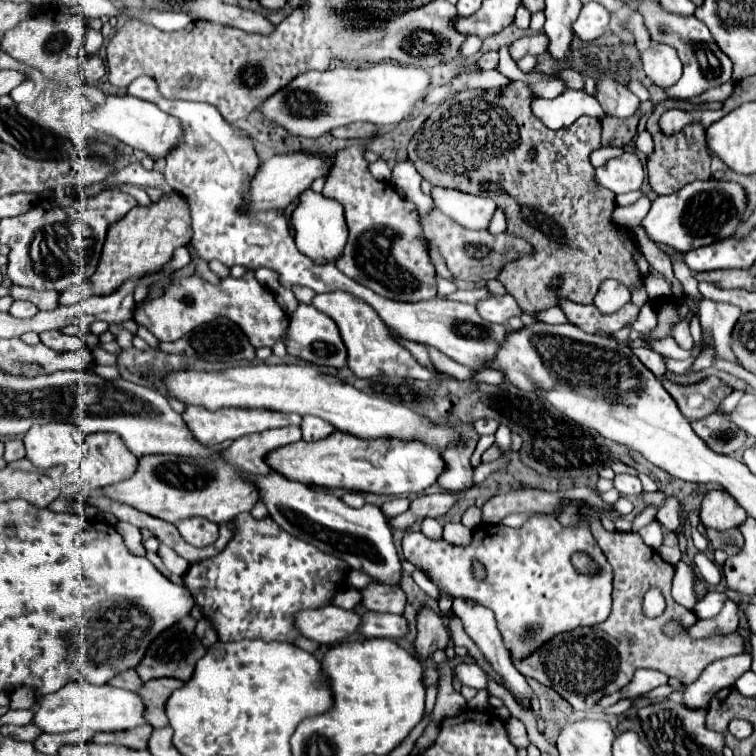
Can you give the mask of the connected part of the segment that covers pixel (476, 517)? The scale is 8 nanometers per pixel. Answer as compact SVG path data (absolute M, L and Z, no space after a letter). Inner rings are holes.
M476 506L468 508L468 510L462 514L462 524L464 524L466 528L470 528L470 530L474 530L476 526L480 526L480 524L482 524L482 510L476 508Z

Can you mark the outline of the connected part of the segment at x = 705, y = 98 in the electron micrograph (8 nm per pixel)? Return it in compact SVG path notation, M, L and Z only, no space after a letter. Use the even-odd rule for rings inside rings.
M733 80L728 81L728 84L722 84L720 88L712 88L712 90L708 90L708 92L704 92L702 96L698 96L698 98L692 98L690 102L696 102L696 104L700 104L700 102L712 102L712 100L720 100L720 102L724 102L730 94L732 94L732 88L735 87L735 82Z

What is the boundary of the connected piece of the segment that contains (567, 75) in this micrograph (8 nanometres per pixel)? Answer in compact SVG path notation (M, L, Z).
M564 68L564 70L556 72L556 76L558 76L560 80L564 80L566 88L574 88L574 90L582 90L582 88L584 88L584 78L582 78L582 74L576 72L576 70L572 70L572 68Z

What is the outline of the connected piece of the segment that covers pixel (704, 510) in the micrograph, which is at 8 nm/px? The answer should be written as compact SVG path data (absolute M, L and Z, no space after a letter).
M712 490L704 496L700 508L700 522L704 528L714 530L730 530L744 524L746 512L736 504L732 496L722 490Z

